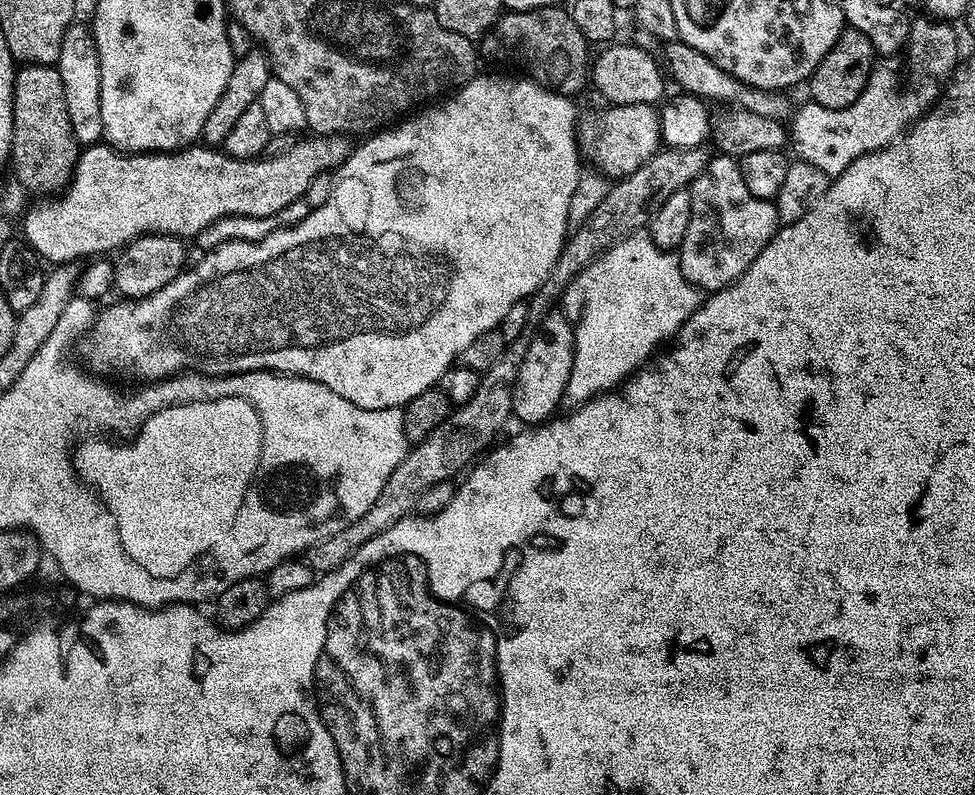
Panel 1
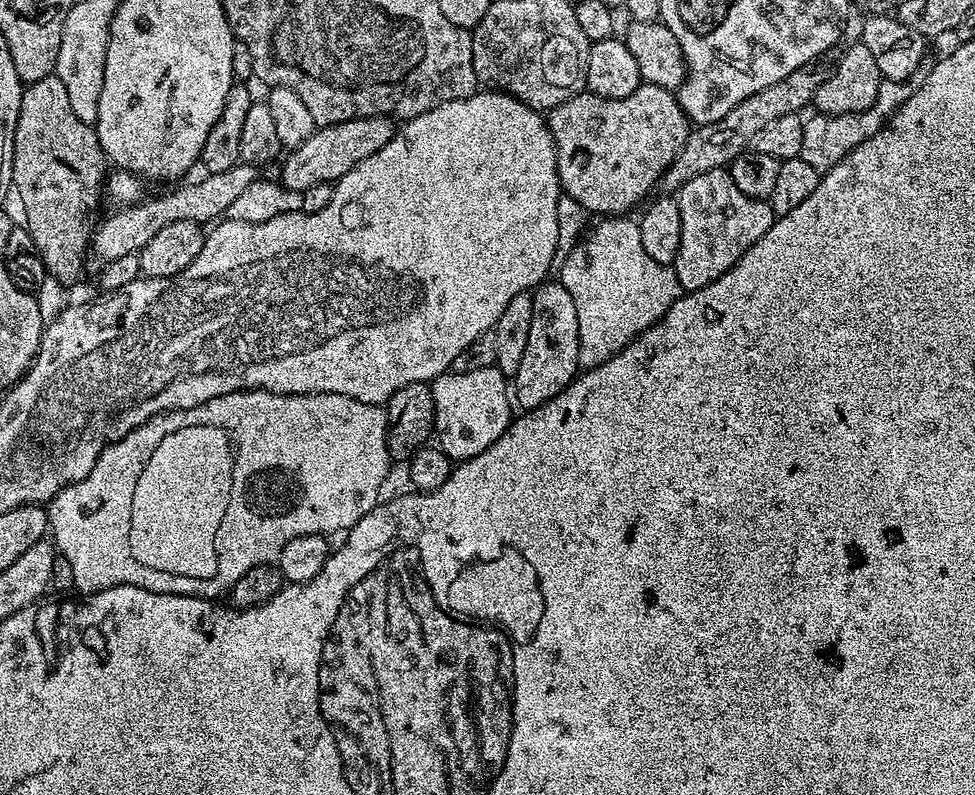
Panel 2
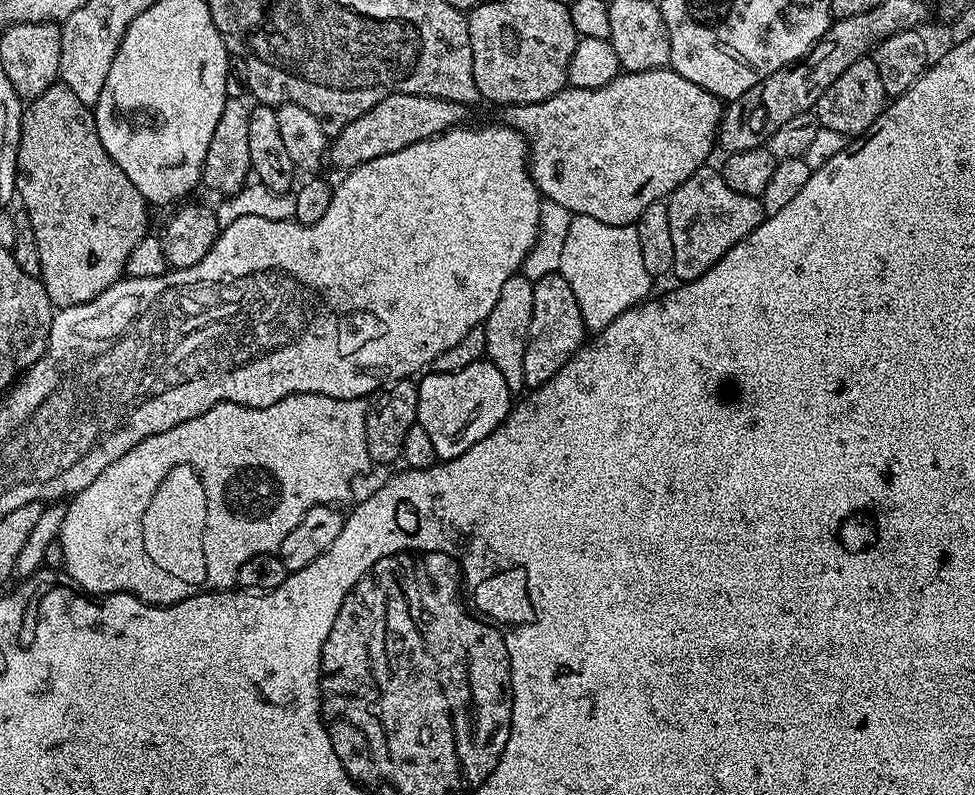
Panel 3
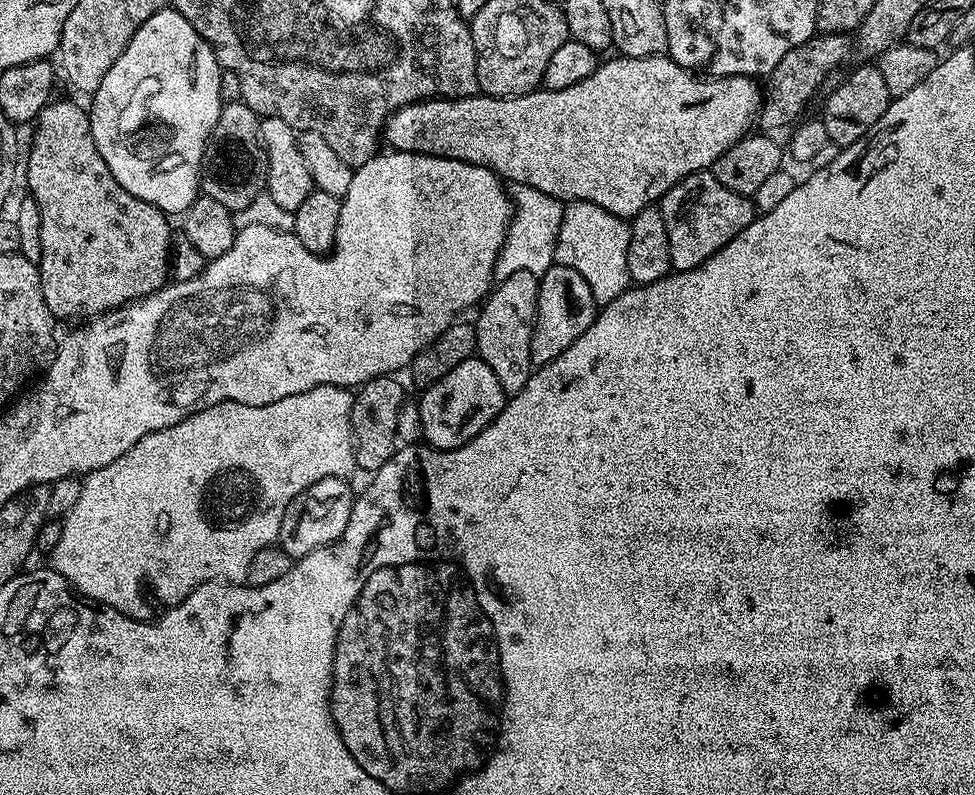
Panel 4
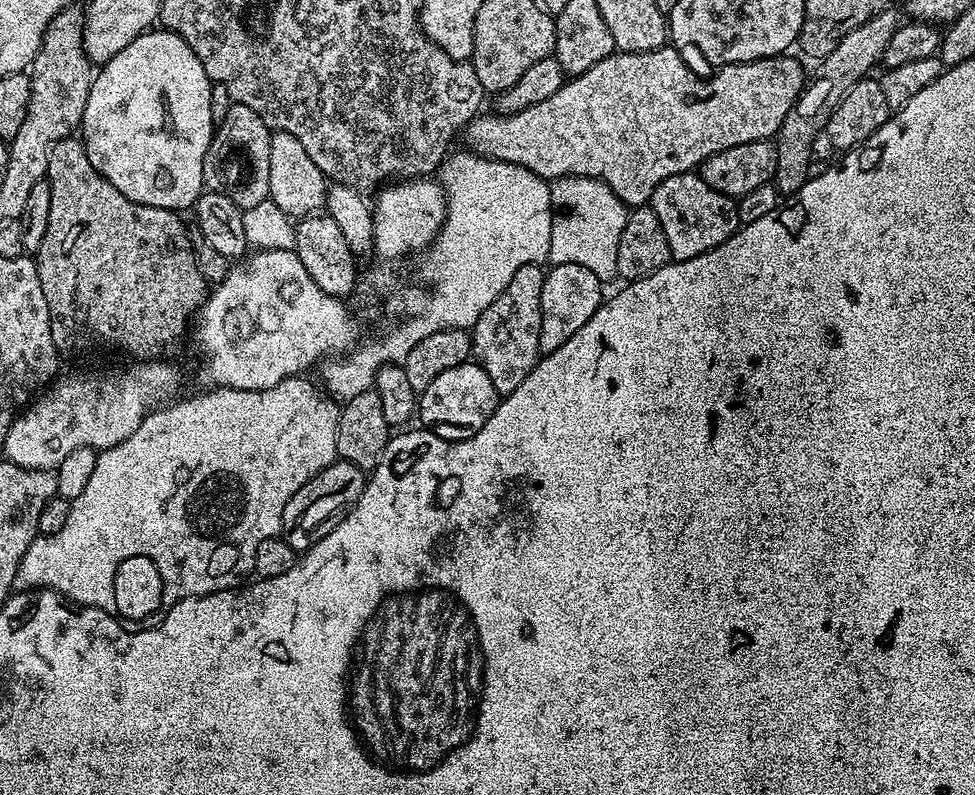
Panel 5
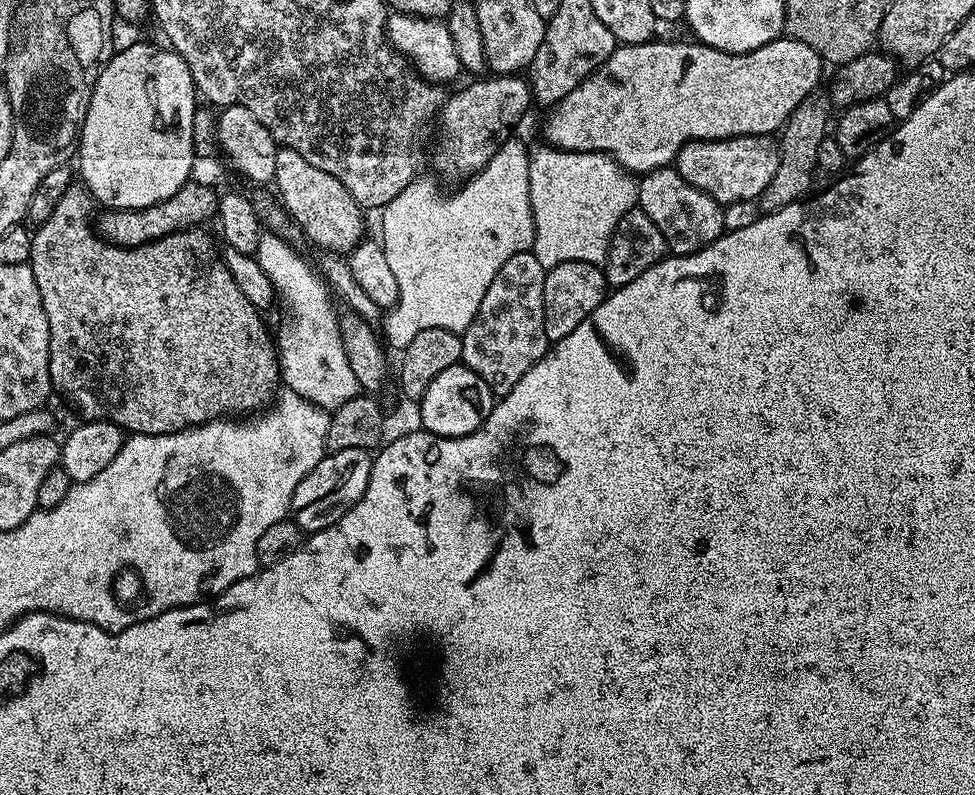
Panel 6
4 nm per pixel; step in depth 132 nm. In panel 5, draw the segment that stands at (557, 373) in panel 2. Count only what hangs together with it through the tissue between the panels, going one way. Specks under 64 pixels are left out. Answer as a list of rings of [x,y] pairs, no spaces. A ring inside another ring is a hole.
[[[552,264],[545,271],[542,282],[542,298],[540,309],[542,310],[542,326],[538,334],[538,346],[541,353],[547,354],[558,350],[562,342],[574,338],[586,322],[600,309],[602,295],[600,296],[602,282],[586,266],[577,264]]]

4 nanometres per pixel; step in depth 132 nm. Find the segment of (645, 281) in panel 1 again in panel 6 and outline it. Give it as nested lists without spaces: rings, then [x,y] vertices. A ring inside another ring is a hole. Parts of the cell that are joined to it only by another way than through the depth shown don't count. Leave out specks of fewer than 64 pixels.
[[[543,146],[530,155],[530,206],[534,214],[534,242],[531,252],[542,262],[545,270],[562,262],[586,262],[603,265],[608,257],[610,238],[622,218],[638,204],[638,180],[625,172],[605,152],[564,152],[561,148]]]

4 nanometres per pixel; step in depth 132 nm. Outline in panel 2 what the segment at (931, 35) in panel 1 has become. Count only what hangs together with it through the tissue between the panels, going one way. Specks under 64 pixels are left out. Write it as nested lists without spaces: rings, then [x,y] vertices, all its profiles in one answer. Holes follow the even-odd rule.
[[[915,72],[910,80],[894,82],[893,80],[881,79],[878,86],[878,98],[874,98],[874,106],[870,106],[861,112],[854,114],[838,114],[837,116],[826,116],[823,114],[812,114],[812,117],[804,120],[804,129],[802,130],[802,148],[798,157],[802,162],[810,162],[814,170],[820,173],[826,173],[842,158],[849,156],[866,138],[874,138],[878,130],[882,130],[887,124],[888,119],[899,110],[910,98],[914,89],[924,81],[924,72]]]

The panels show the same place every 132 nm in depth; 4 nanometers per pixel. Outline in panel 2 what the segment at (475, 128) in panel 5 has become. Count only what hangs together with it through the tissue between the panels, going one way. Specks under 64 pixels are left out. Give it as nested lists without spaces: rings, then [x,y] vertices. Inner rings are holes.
[[[641,83],[626,98],[602,98],[593,92],[576,93],[546,116],[556,143],[556,169],[563,195],[574,198],[600,218],[628,214],[653,187],[682,150],[690,121],[670,88]],[[392,116],[353,118],[341,124],[317,128],[310,138],[306,138],[306,142],[302,142],[302,146],[291,149],[283,157],[279,165],[279,183],[295,192],[304,193],[310,190],[310,186],[318,186],[318,182],[332,184],[341,180],[347,172],[354,170],[354,166],[358,166],[358,162],[370,158],[370,154],[378,154],[378,150],[382,150],[382,146],[386,146],[386,142],[396,136],[396,129]]]

